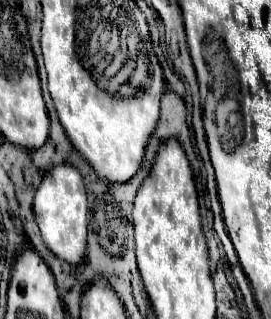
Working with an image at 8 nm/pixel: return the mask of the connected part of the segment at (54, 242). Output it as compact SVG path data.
M60 163L46 171L34 197L34 217L40 227L46 247L60 259L78 265L86 255L86 231L88 231L88 193L84 179L70 163Z

